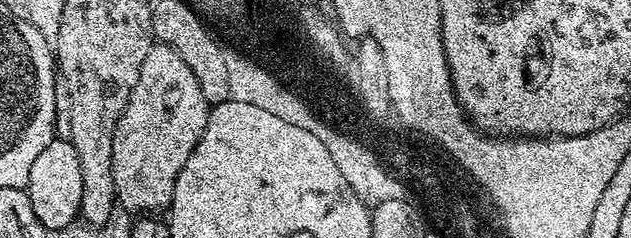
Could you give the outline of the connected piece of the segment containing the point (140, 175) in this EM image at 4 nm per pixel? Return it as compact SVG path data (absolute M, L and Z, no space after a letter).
M153 42L151 49L146 53L146 61L142 61L138 81L130 93L130 101L126 101L126 109L118 121L118 129L114 129L112 168L116 203L124 206L132 217L148 217L172 206L174 181L178 181L182 165L186 165L190 153L194 153L194 145L198 145L206 129L209 110L210 105L206 97L202 97L198 77L190 73L190 65L182 61L182 57L173 47Z

